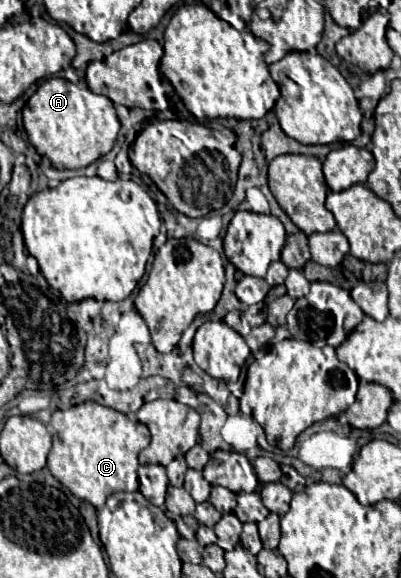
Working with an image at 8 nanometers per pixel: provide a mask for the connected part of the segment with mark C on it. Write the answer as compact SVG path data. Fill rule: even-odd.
M84 402L68 410L56 410L48 432L54 442L48 454L48 470L76 498L100 508L114 492L138 490L138 452L150 444L150 432L144 424L132 422L126 414L98 402Z

